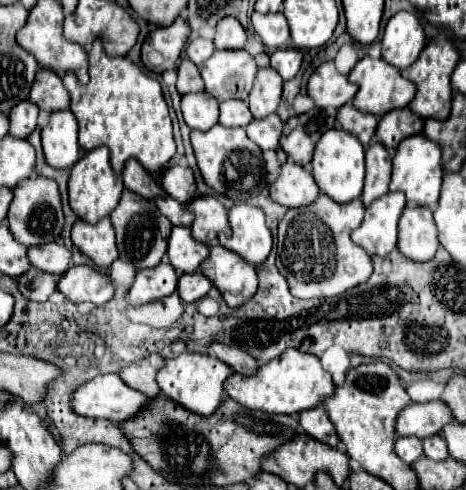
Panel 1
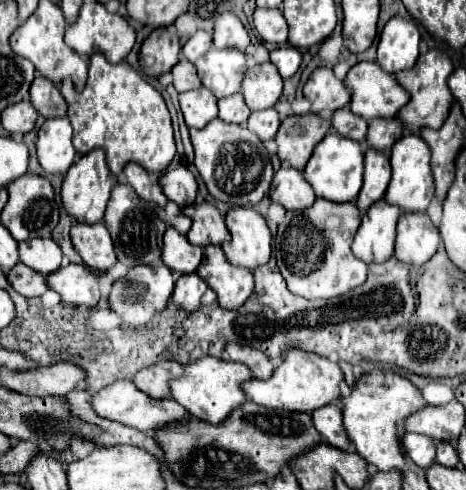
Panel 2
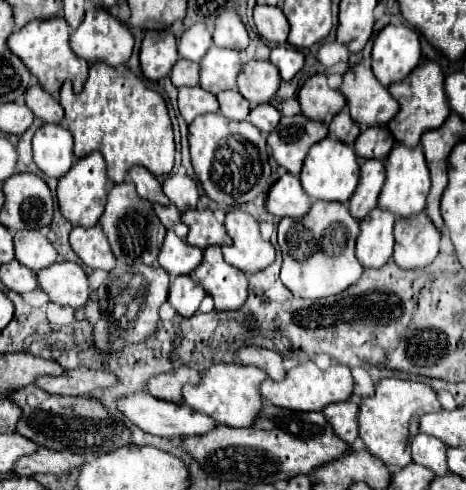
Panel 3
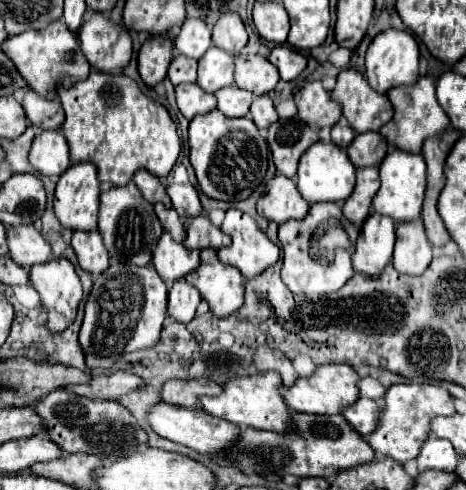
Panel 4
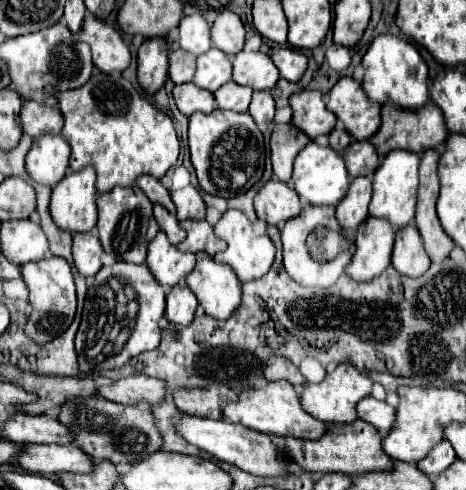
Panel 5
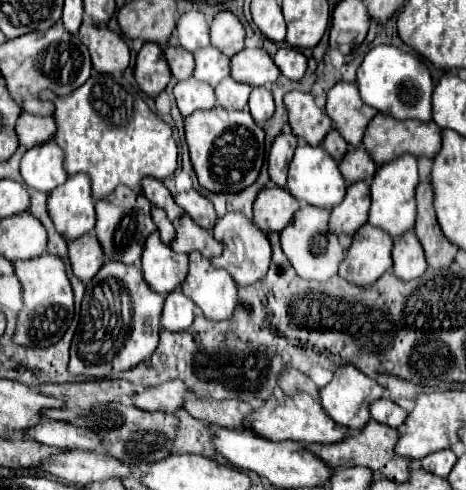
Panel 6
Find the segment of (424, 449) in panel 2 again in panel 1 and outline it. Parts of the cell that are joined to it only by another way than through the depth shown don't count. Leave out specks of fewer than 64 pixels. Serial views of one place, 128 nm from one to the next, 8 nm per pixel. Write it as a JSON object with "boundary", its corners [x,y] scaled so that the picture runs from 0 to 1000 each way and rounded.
{"boundary":[[[876,890],[876,894],[854,894],[850,906],[850,927],[871,943],[871,947],[888,947],[906,927],[910,927],[910,914],[906,914],[906,898],[901,894],[888,894],[888,890]]]}

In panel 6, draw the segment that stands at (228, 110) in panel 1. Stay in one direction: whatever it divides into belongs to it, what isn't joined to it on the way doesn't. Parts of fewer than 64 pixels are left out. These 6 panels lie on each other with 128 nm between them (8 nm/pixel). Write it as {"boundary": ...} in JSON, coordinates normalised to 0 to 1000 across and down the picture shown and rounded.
{"boundary":[[[481,159],[468,176],[464,176],[464,196],[468,196],[468,212],[485,224],[524,224],[532,216],[532,196],[536,196],[536,176],[506,167],[502,159]]]}

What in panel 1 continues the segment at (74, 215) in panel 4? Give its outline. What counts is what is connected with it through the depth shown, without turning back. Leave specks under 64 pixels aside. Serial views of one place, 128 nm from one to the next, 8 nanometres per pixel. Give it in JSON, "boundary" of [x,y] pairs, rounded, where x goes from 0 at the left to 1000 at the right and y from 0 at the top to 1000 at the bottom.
{"boundary":[[[223,298],[197,306],[197,310],[185,310],[180,322],[172,322],[172,327],[155,339],[155,347],[150,347],[150,367],[146,367],[150,424],[155,424],[159,437],[163,437],[172,449],[180,449],[180,453],[206,457],[215,445],[232,441],[232,437],[249,424],[262,388],[266,388],[262,363],[240,351],[236,310],[232,310],[232,302],[223,302]]]}

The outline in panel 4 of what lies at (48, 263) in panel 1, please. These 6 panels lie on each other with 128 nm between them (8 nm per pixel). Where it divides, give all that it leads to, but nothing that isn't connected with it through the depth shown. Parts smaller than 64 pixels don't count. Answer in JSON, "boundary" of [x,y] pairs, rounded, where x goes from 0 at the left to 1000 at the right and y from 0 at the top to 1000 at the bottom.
{"boundary":[[[39,457],[17,465],[13,490],[17,490],[21,527],[52,547],[69,547],[73,539],[94,539],[112,527],[107,498],[77,465],[69,465],[69,457]]]}

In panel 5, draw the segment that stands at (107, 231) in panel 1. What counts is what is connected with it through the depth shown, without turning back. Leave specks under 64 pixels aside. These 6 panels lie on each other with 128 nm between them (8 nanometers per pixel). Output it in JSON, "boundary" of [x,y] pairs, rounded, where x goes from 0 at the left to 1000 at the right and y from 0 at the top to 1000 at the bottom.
{"boundary":[[[206,469],[159,478],[159,486],[155,486],[155,527],[159,527],[163,551],[180,567],[202,563],[219,547],[215,522],[219,522],[219,502],[215,502],[215,490],[206,482]]]}

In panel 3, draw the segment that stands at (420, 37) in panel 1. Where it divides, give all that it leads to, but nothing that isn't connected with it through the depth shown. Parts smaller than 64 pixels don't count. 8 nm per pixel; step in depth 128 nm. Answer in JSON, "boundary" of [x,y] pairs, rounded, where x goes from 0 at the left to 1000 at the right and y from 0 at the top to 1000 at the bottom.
{"boundary":[[[828,53],[798,94],[798,147],[820,176],[867,163],[901,122],[897,69],[876,53]]]}

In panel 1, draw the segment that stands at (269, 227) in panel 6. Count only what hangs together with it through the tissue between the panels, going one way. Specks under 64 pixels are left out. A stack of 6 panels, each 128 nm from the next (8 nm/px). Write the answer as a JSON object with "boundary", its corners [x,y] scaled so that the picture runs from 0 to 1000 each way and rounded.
{"boundary":[[[618,327],[605,339],[601,359],[579,376],[579,404],[614,424],[657,420],[682,404],[682,380],[670,351]]]}

